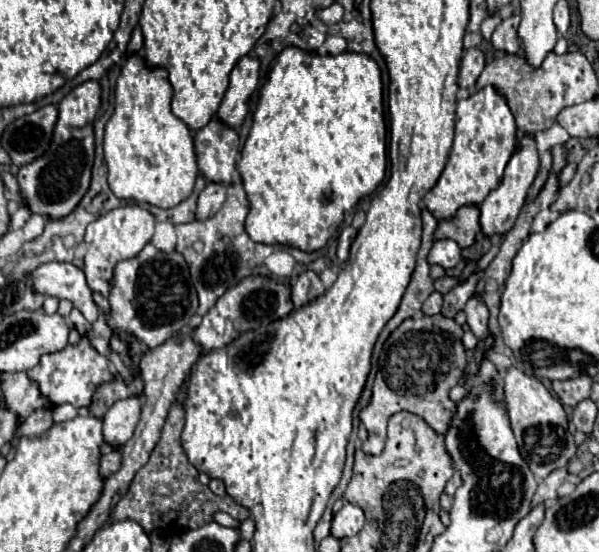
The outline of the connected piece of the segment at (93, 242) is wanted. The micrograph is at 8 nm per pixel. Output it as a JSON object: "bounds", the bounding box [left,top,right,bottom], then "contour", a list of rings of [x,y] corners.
{"bounds":[83,204,155,296],"contour":[[[137,204],[113,208],[109,212],[101,214],[97,220],[93,220],[93,224],[87,226],[87,234],[85,234],[87,254],[85,254],[85,268],[83,270],[87,276],[89,288],[107,296],[115,264],[121,260],[137,256],[141,252],[141,248],[151,240],[153,228],[155,228],[153,214],[149,210],[137,206]]]}

